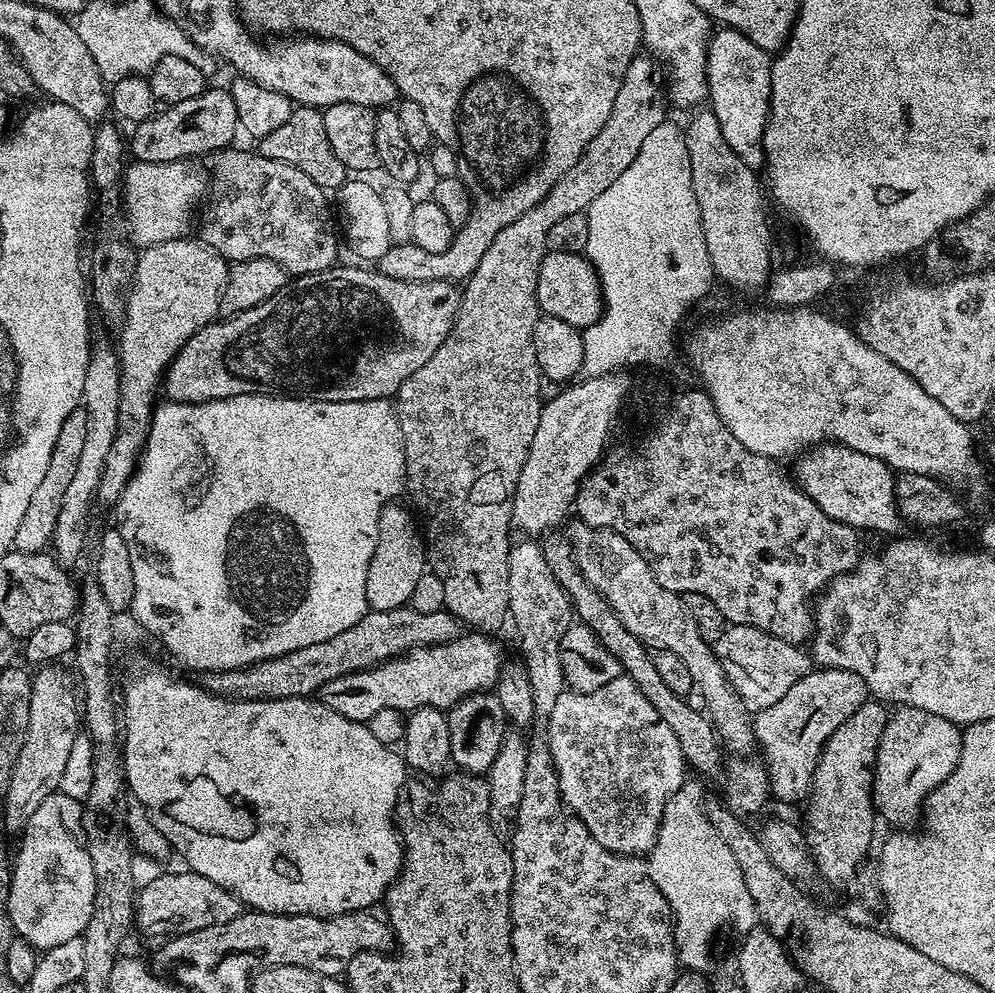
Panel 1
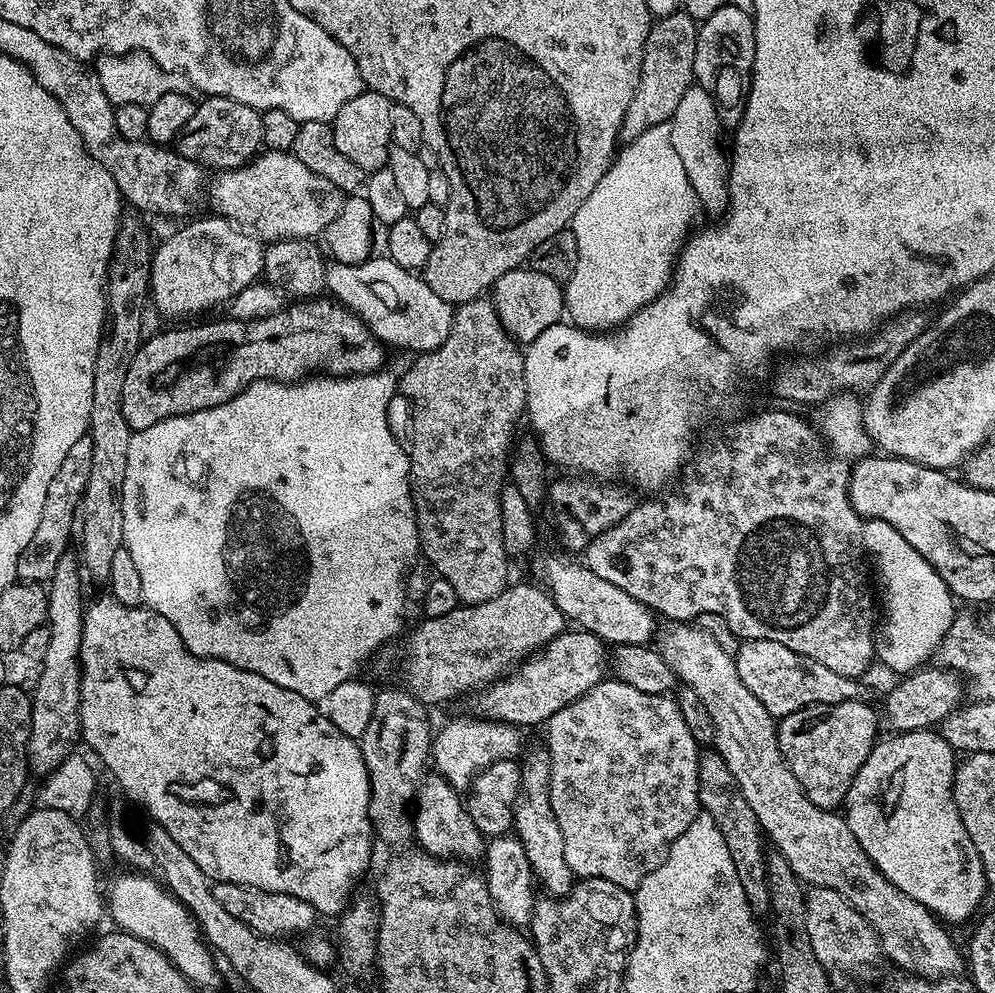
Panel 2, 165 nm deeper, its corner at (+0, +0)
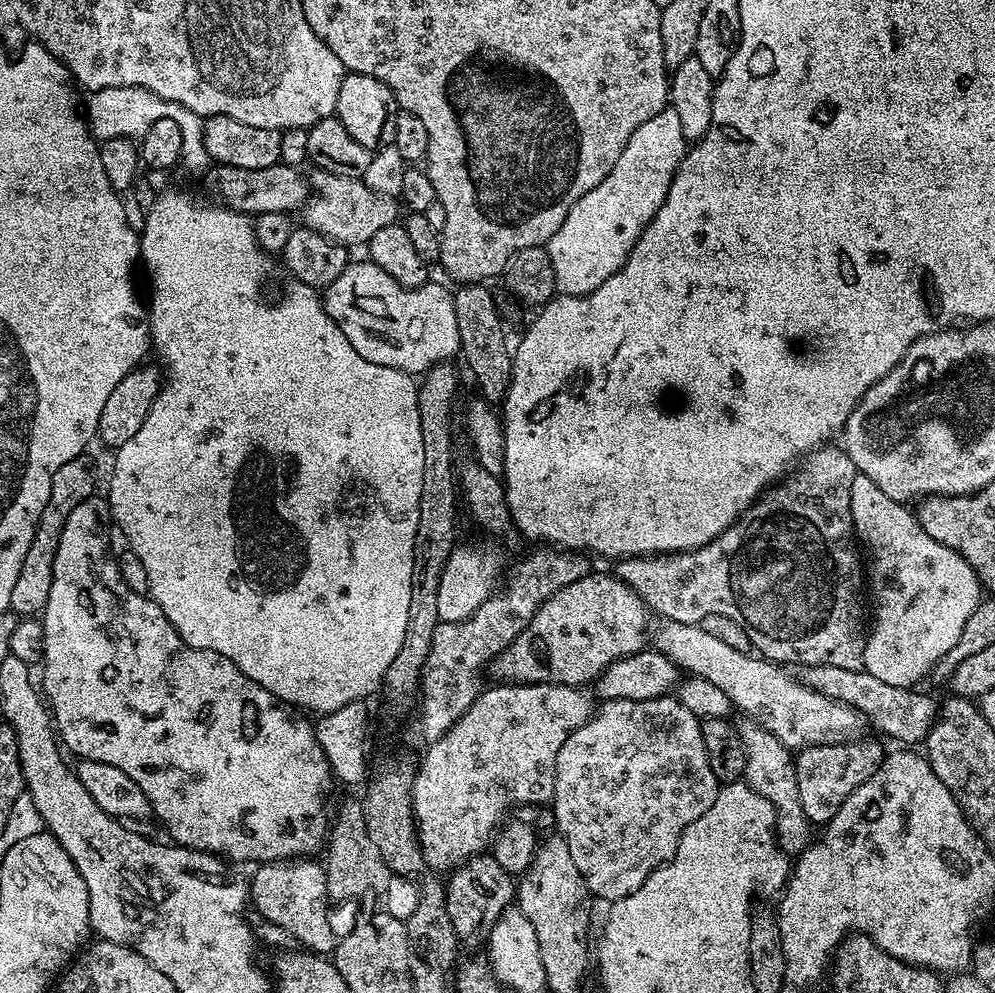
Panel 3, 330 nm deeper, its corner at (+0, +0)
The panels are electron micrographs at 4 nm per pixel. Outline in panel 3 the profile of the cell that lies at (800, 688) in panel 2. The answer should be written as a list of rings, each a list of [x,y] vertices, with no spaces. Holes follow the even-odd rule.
[[[814,666],[813,668],[801,667],[798,672],[799,679],[804,681],[806,686],[818,690],[818,694],[826,694],[826,698],[834,698],[854,710],[858,710],[861,716],[867,718],[880,732],[885,732],[892,740],[897,740],[900,746],[916,746],[916,743],[927,741],[928,731],[936,724],[938,715],[937,701],[932,701],[930,697],[920,690],[903,688],[902,686],[889,686],[888,683],[874,678],[874,674],[858,670],[842,670],[838,666]]]

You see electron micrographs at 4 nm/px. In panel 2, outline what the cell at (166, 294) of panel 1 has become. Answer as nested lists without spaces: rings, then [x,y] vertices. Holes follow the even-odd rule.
[[[201,215],[187,221],[185,228],[177,230],[173,236],[155,245],[152,254],[152,273],[150,274],[150,300],[164,316],[196,316],[199,312],[208,312],[211,308],[227,305],[233,296],[238,295],[246,286],[257,283],[264,270],[265,245],[251,231],[237,226],[225,216]]]

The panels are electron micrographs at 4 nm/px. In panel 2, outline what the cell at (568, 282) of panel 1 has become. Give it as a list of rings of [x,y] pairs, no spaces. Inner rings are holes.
[[[521,266],[507,271],[493,284],[490,298],[503,328],[511,334],[513,340],[526,346],[542,334],[542,330],[559,323],[566,310],[563,285],[549,275],[535,271],[531,266]]]

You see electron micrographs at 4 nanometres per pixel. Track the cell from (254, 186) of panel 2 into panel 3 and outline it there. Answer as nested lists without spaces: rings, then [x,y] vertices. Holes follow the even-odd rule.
[[[319,170],[313,173],[310,176],[312,193],[302,207],[303,227],[313,228],[345,246],[364,246],[370,238],[374,238],[374,234],[378,234],[378,230],[382,230],[382,226],[397,223],[397,201],[391,196],[374,194],[374,190],[370,190],[370,186],[366,186],[363,179],[342,178],[338,174]]]

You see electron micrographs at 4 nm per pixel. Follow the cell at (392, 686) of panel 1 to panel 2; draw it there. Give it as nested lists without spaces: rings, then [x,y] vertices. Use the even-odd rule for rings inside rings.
[[[583,630],[562,631],[544,649],[529,656],[508,675],[479,689],[474,696],[475,711],[483,719],[498,720],[503,724],[547,725],[551,716],[558,714],[558,710],[570,706],[570,702],[582,698],[582,694],[605,679],[609,660],[604,641],[594,634]]]

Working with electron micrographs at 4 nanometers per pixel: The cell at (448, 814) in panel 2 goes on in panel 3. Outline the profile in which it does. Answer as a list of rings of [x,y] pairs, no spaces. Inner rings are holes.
[[[481,854],[468,860],[452,878],[452,881],[447,881],[444,901],[454,934],[463,947],[464,944],[468,948],[476,948],[479,944],[481,947],[487,941],[490,930],[494,930],[494,922],[498,922],[500,915],[513,903],[517,885],[513,876],[498,866],[491,854]]]

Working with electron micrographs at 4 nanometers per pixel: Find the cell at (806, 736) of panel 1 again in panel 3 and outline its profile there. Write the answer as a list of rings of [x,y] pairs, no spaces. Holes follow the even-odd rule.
[[[864,739],[849,740],[847,744],[819,744],[795,753],[798,798],[806,818],[813,825],[827,826],[834,814],[838,814],[842,802],[846,802],[846,798],[850,798],[850,794],[854,794],[854,790],[862,786],[884,761],[885,749],[880,749],[874,740]]]

